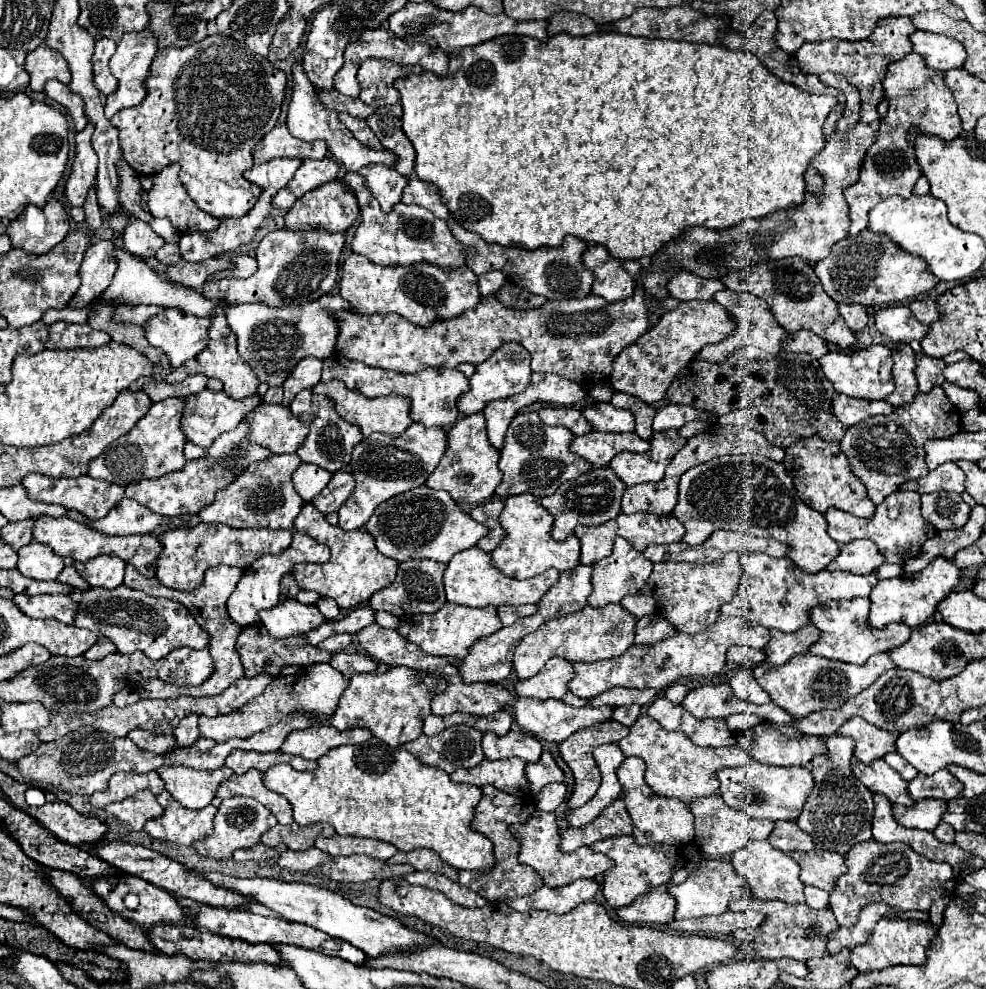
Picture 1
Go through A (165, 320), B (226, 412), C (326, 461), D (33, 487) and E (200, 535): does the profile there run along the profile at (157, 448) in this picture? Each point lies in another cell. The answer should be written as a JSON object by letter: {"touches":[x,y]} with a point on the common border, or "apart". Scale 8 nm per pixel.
{"A":"apart","B":{"touches":[180,421]},"C":"apart","D":{"touches":[106,480]},"E":"apart"}

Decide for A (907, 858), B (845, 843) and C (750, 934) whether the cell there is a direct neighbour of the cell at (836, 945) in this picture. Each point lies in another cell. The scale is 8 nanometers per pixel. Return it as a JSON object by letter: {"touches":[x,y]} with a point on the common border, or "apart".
{"A":{"touches":[866,907]},"B":"apart","C":{"touches":[826,939]}}

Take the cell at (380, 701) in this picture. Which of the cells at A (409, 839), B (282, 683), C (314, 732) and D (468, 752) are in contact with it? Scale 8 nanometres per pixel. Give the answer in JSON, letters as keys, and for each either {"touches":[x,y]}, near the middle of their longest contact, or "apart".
{"A":{"touches":[385,741]},"B":{"touches":[338,701]},"C":{"touches":[350,728]},"D":{"touches":[411,740]}}

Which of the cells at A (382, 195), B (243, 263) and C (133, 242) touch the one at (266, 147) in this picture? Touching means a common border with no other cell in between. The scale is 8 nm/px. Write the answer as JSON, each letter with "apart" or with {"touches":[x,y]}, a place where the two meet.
{"A":"apart","B":"apart","C":"apart"}

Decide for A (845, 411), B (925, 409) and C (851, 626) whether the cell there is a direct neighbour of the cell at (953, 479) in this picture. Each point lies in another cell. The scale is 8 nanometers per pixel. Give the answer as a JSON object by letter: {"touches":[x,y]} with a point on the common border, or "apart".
{"A":"apart","B":{"touches":[914,479]},"C":"apart"}

